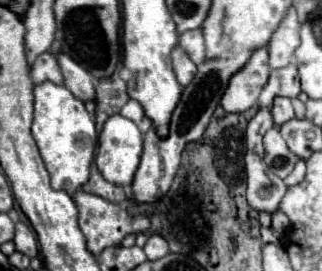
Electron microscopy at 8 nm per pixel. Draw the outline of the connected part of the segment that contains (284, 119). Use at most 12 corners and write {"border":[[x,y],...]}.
{"border":[[288,97],[274,99],[274,123],[282,125],[294,119]]}

